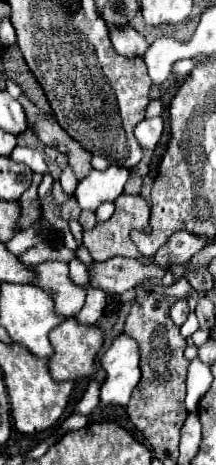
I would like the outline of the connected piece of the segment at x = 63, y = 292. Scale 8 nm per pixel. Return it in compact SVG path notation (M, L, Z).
M44 261L34 267L34 283L40 289L44 289L54 301L56 301L56 311L74 317L82 305L86 291L78 285L74 285L68 277L68 263L62 261Z

